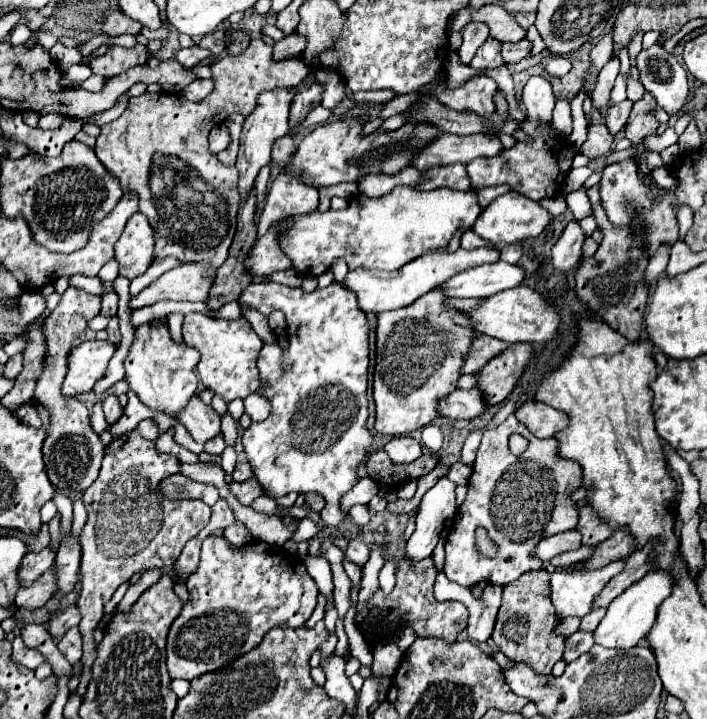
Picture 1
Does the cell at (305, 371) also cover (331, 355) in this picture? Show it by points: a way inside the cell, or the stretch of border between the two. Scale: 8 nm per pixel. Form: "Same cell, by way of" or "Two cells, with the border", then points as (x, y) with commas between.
Same cell, by way of (319, 362), (330, 361)

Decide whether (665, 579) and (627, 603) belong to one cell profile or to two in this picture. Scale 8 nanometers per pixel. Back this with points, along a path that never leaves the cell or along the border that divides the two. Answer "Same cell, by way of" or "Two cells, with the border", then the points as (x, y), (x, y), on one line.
Same cell, by way of (646, 587)

